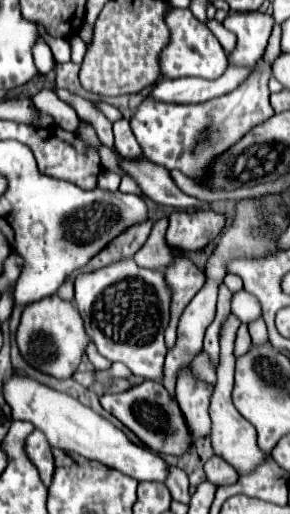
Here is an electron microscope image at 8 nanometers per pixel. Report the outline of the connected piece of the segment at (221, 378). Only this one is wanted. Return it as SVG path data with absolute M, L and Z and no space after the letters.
M229 314L227 320L221 324L219 330L219 346L221 346L221 362L217 368L217 384L215 390L211 394L211 404L209 404L209 416L211 416L211 446L215 450L215 454L219 454L225 462L229 462L239 474L247 474L251 472L255 466L259 466L259 462L263 462L265 454L259 450L257 446L257 434L255 428L241 418L241 414L235 410L233 402L231 402L231 390L233 390L233 370L235 370L235 356L233 356L233 348L235 348L235 336L237 336L237 328L239 328L239 318L235 318L235 314Z

